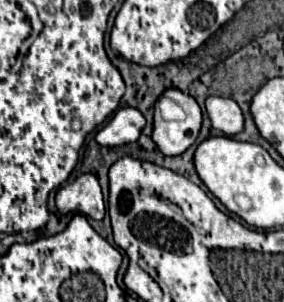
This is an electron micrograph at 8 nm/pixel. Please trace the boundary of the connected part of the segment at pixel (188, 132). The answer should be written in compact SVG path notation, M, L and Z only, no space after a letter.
M168 89L164 95L184 109L186 119L168 123L160 117L160 111L156 109L152 139L156 141L158 149L164 155L176 157L176 155L182 155L198 139L198 133L202 127L202 109L194 97L178 91L178 89Z

